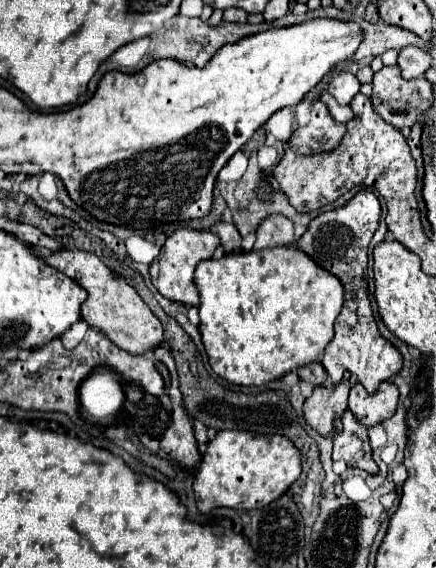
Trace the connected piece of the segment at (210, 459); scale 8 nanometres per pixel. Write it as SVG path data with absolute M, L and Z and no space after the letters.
M217 432L201 458L193 492L201 514L213 508L255 510L277 500L301 474L301 454L285 436L261 436L253 432Z

